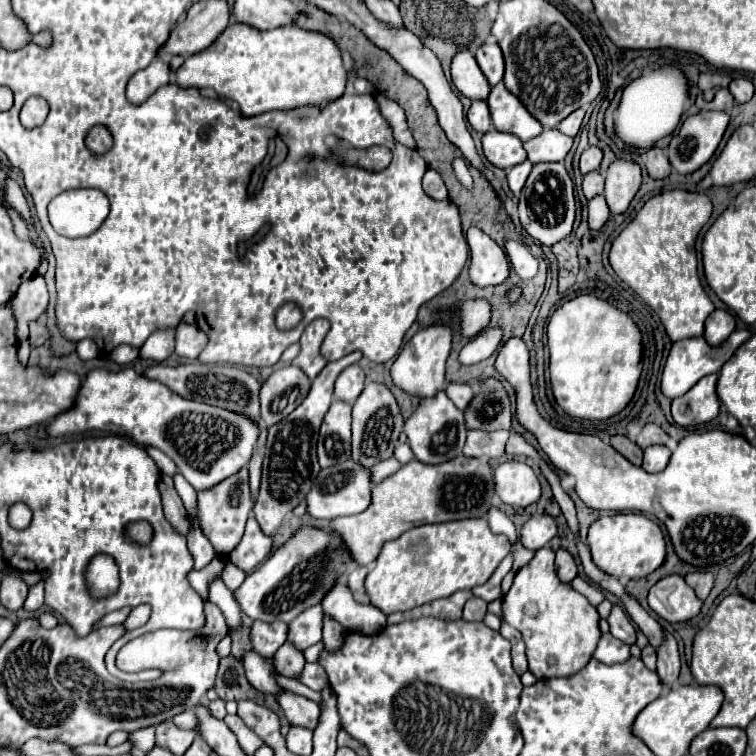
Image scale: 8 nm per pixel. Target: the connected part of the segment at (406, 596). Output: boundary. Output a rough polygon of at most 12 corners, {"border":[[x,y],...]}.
{"border":[[485,519],[421,525],[365,577],[385,615],[483,585],[511,545]]}

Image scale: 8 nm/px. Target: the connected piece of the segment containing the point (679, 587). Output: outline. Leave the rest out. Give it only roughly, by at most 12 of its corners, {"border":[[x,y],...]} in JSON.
{"border":[[681,575],[657,581],[647,603],[669,623],[703,605]]}

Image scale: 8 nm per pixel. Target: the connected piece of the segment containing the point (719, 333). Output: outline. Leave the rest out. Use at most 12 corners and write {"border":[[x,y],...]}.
{"border":[[715,309],[707,317],[703,337],[719,345],[735,329],[729,311]]}

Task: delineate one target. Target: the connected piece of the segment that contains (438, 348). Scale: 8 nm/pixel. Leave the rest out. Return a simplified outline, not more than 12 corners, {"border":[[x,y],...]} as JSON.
{"border":[[451,323],[421,327],[391,367],[419,399],[445,385]]}

